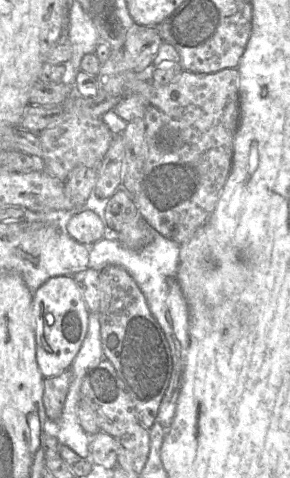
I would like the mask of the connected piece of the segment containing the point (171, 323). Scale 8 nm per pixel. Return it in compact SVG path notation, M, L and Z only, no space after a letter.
M156 234L144 248L129 248L117 240L101 239L89 246L89 268L101 271L109 265L117 265L126 269L143 292L148 306L162 327L168 340L172 355L172 373L169 385L161 401L156 420L168 429L174 420L178 397L184 379L186 356L189 347L190 311L184 296L177 272L180 261L181 245Z

